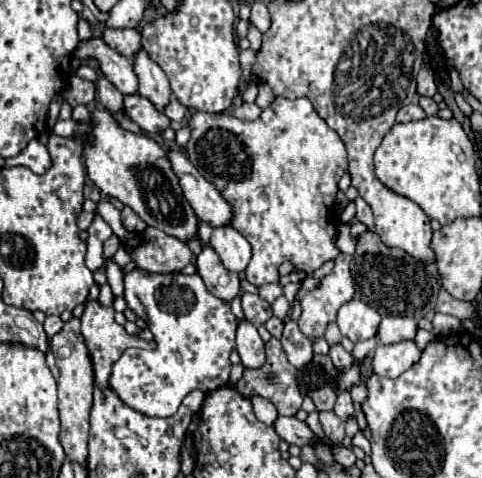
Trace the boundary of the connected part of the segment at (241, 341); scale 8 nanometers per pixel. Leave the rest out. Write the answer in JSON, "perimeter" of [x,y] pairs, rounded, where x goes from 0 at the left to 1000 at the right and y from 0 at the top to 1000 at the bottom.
{"perimeter":[[[508,669],[492,686],[492,736],[508,770],[533,774],[550,762],[550,720],[533,699],[533,686]]]}

